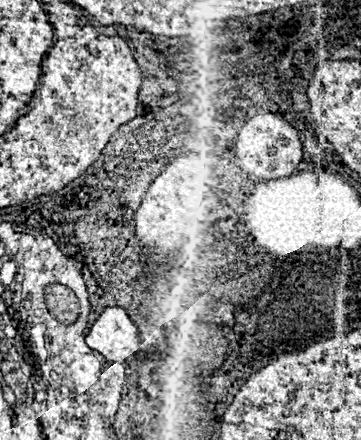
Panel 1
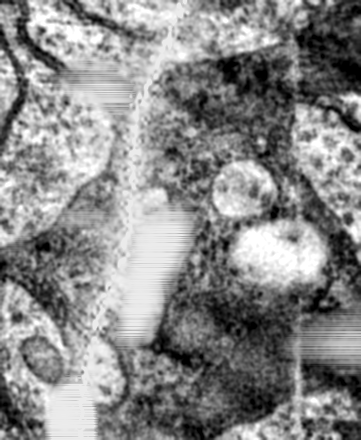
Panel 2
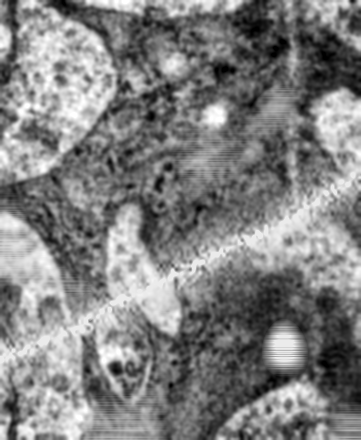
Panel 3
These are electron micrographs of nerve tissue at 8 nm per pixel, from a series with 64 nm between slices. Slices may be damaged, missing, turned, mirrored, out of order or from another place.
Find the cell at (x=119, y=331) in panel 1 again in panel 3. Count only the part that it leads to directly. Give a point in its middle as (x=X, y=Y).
(x=124, y=352)

